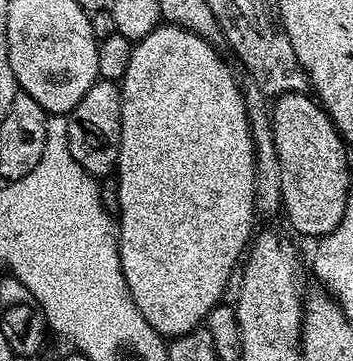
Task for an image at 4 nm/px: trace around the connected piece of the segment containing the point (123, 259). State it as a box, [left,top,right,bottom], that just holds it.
[118,23,258,339]

